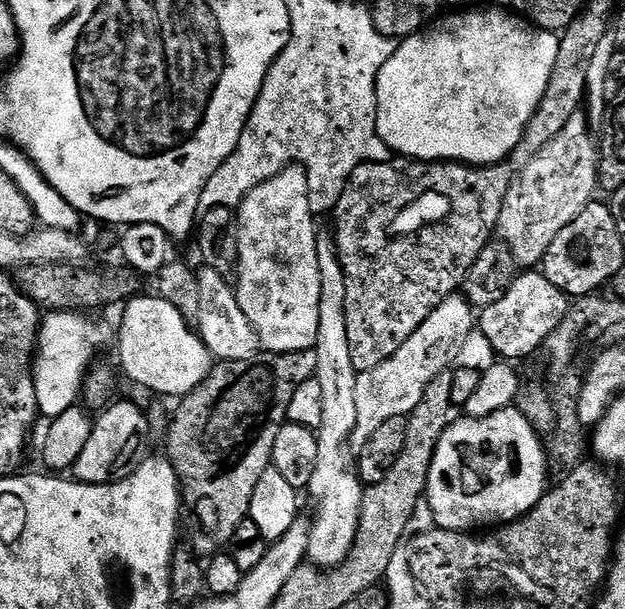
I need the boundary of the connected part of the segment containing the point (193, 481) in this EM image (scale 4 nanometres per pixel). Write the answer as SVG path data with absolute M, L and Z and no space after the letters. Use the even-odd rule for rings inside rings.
M307 349L304 353L263 351L253 359L218 362L207 378L176 404L179 406L170 418L165 453L181 482L182 496L195 501L195 517L204 525L204 535L213 544L219 545L215 547L233 542L238 524L249 517L253 491L261 475L271 467L277 431L288 424L287 412L293 394L301 383L312 380L316 371L317 355L314 349Z

